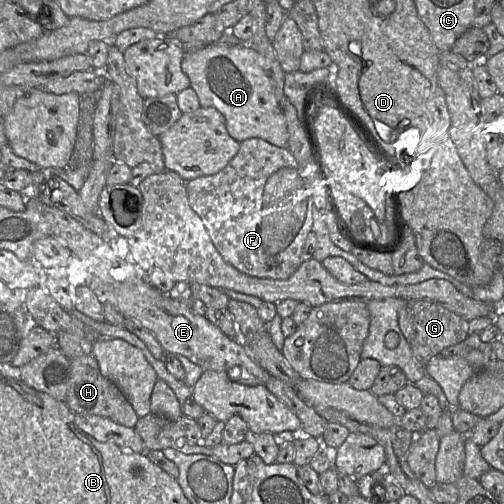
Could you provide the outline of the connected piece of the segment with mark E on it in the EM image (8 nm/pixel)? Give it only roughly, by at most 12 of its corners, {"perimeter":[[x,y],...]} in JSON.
{"perimeter":[[130,259],[96,265],[89,288],[166,353],[265,385],[240,340],[144,279]]}

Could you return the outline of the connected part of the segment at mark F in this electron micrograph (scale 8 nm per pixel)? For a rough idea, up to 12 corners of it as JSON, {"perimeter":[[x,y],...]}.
{"perimeter":[[252,138],[186,185],[223,259],[292,275],[313,187],[289,149]]}

